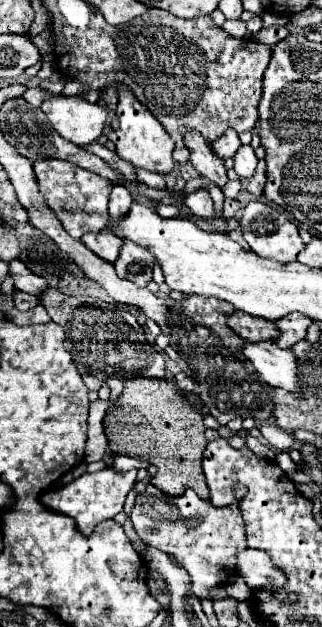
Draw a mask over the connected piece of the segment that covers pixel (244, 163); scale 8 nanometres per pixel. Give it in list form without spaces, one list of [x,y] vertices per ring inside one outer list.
[[[241,146],[237,150],[237,154],[233,156],[233,160],[235,160],[233,170],[239,174],[239,178],[251,178],[255,174],[257,156],[255,156],[255,152],[253,152],[251,146]]]

